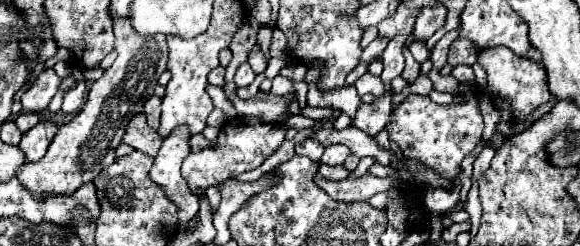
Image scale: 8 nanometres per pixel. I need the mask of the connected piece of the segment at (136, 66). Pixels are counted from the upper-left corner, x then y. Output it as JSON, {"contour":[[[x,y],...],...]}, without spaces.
{"contour":[[[129,20],[113,24],[117,60],[105,70],[105,74],[93,82],[83,110],[59,128],[47,154],[39,162],[25,162],[17,170],[17,178],[33,194],[51,192],[75,192],[81,184],[91,182],[105,166],[115,160],[115,148],[123,142],[127,124],[145,106],[145,100],[155,94],[159,76],[167,66],[165,36],[143,38],[135,34]]]}

